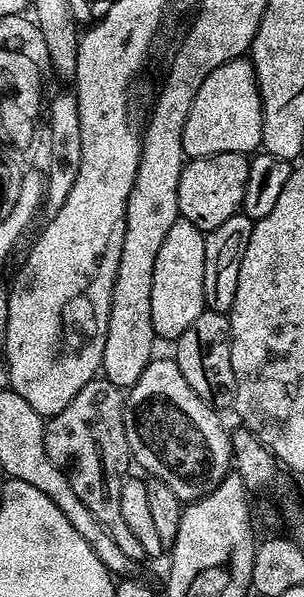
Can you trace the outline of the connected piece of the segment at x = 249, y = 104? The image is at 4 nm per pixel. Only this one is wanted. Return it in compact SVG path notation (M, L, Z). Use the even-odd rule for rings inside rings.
M250 58L225 61L225 65L217 65L205 81L201 81L201 89L193 97L193 105L189 108L189 117L185 117L185 133L183 134L183 153L188 160L209 157L217 153L255 153L260 150L263 141L263 110L259 86L255 80L255 71L251 68Z

